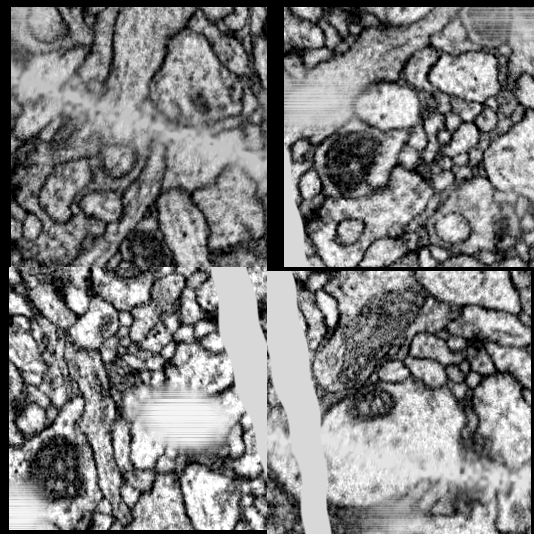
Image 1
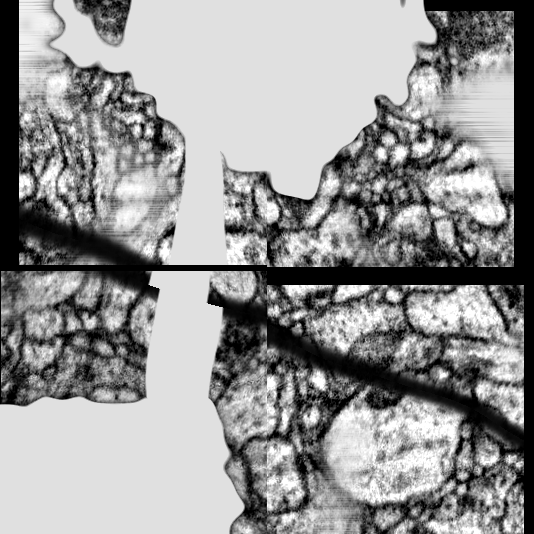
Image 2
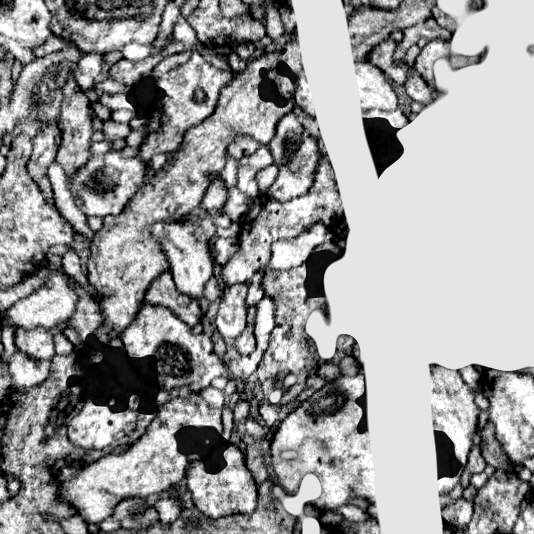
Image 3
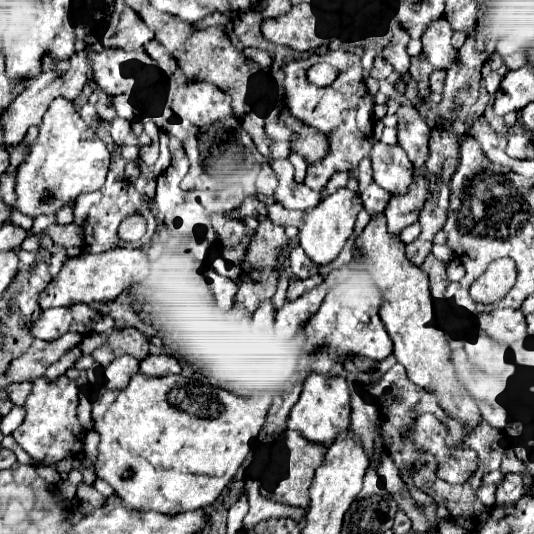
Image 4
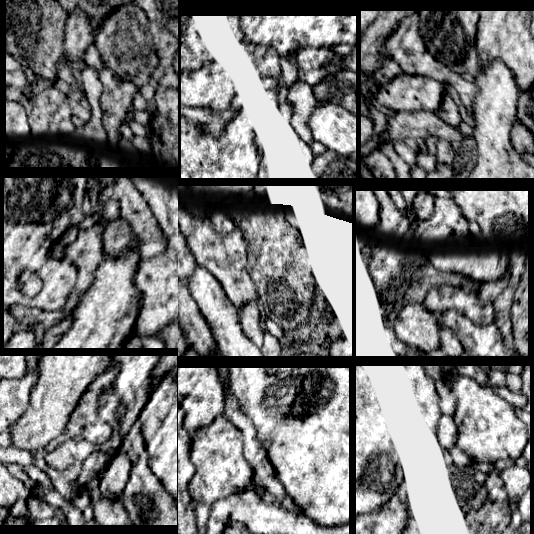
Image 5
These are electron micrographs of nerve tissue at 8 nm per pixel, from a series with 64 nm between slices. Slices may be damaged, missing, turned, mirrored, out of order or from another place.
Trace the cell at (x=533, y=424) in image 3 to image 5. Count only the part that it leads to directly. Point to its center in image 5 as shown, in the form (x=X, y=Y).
(x=489, y=431)

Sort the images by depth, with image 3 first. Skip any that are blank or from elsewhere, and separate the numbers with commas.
3, 2, 1, 4, 5

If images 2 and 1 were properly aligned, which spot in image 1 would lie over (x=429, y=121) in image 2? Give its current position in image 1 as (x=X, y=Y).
(x=491, y=103)

